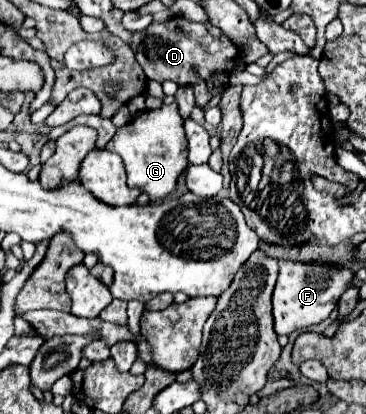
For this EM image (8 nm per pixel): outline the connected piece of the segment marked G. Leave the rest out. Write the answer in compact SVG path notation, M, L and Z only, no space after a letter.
M163 104L157 110L145 110L125 128L117 130L117 134L107 144L107 150L113 150L123 158L131 188L139 188L141 192L149 194L151 202L165 198L169 192L175 190L177 178L189 166L187 138L177 104Z

